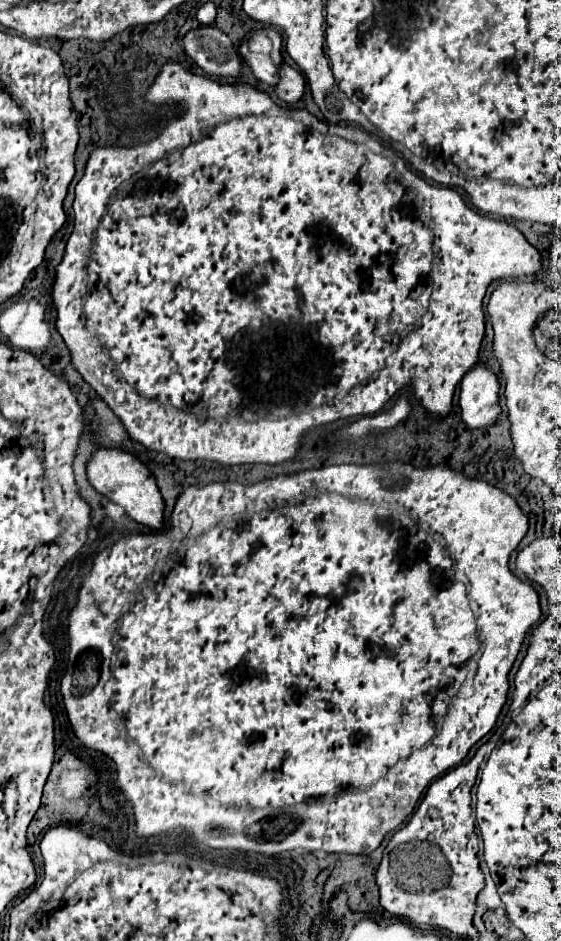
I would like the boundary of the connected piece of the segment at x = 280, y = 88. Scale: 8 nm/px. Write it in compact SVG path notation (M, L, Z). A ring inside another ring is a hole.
M283 62L279 68L279 82L275 86L275 94L287 104L295 104L303 96L303 90L305 90L303 76Z

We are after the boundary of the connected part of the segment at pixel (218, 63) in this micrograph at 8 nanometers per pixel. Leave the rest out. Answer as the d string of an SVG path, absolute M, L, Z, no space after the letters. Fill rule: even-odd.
M199 26L181 38L183 50L211 76L237 76L241 58L229 36L215 26Z

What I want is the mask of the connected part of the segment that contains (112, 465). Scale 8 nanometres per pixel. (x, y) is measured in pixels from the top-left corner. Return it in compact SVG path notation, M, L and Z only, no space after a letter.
M99 448L93 452L93 460L89 460L87 468L89 482L93 488L101 494L105 494L111 502L125 508L125 512L139 524L149 528L161 528L163 526L163 498L159 494L159 488L155 484L153 474L147 470L145 464L141 464L133 454L123 452L119 448Z

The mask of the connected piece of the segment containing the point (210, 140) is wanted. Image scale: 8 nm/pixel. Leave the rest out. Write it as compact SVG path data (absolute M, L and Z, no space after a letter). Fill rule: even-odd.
M169 62L145 90L143 100L155 106L175 106L179 114L171 116L149 142L99 146L91 150L85 174L75 186L75 226L67 240L63 260L55 268L51 292L57 310L55 326L71 352L73 368L77 368L83 380L105 400L129 436L149 450L181 460L281 464L295 458L297 446L309 430L323 428L337 420L377 414L393 396L407 390L427 410L431 420L443 420L451 412L455 386L477 362L485 328L483 298L489 284L505 278L537 278L537 274L543 272L539 250L507 222L477 214L465 204L457 190L427 184L413 172L398 178L393 155L399 154L381 144L375 135L351 124L343 126L345 132L339 136L329 134L331 124L319 120L305 108L281 108L265 92L249 84L223 84ZM117 390L125 394L121 404L115 402Z

